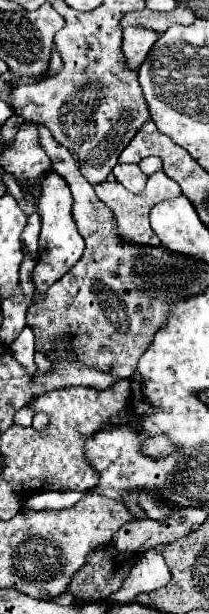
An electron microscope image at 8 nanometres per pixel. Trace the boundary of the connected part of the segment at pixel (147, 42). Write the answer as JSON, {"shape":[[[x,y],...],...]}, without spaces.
{"shape":[[[132,26],[132,28],[124,28],[124,58],[128,62],[128,68],[138,70],[140,64],[146,60],[146,54],[150,52],[150,48],[154,46],[154,42],[158,40],[158,32],[154,30],[146,30],[142,26]]]}

